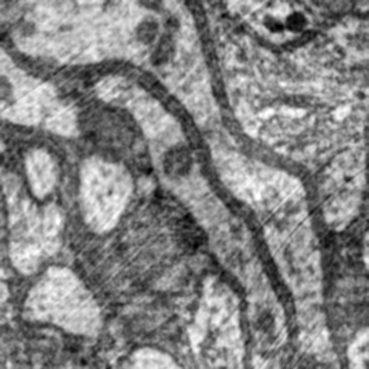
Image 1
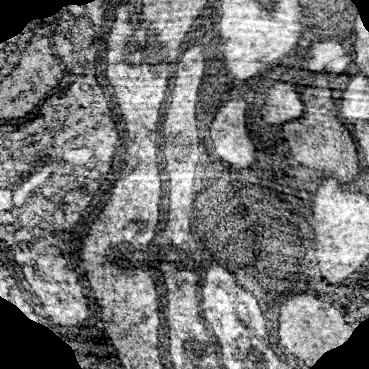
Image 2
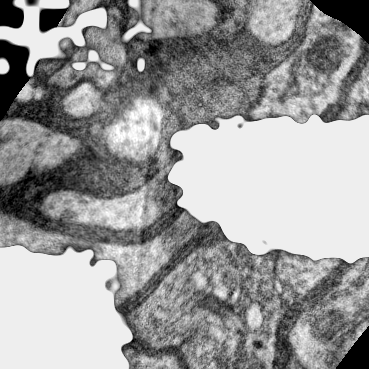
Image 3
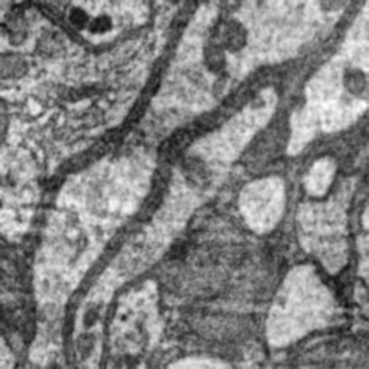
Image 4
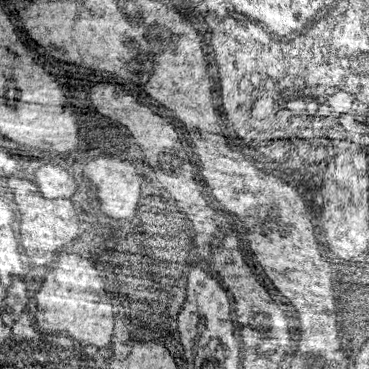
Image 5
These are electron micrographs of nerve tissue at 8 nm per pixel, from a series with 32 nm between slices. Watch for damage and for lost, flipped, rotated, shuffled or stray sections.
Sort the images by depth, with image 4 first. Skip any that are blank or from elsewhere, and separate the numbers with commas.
4, 1, 3, 5, 2

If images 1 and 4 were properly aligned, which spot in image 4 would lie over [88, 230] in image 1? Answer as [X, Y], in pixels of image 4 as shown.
[272, 226]

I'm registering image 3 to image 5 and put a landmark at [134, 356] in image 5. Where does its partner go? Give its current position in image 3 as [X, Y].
[250, 21]

